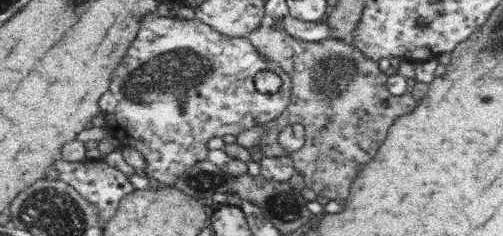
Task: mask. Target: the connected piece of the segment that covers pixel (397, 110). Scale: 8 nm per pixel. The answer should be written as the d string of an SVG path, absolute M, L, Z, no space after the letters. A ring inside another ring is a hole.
M268 22L253 29L247 38L259 50L261 55L278 62L292 78L292 97L288 109L268 123L264 123L264 135L255 141L268 157L289 157L298 173L302 173L305 185L320 196L328 199L346 199L352 180L376 157L380 145L388 137L388 130L396 123L396 118L411 112L417 102L411 94L392 95L392 89L386 88L387 75L378 63L370 61L354 49L349 40L321 39L318 41L300 41L287 31ZM291 123L304 125L304 145L295 152L286 151L278 142L278 134Z

